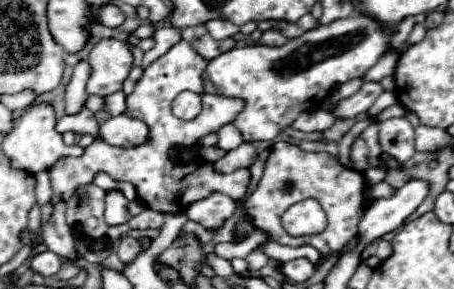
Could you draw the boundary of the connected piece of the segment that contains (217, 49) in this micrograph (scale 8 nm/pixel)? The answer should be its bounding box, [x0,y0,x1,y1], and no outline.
[181,25,234,59]

